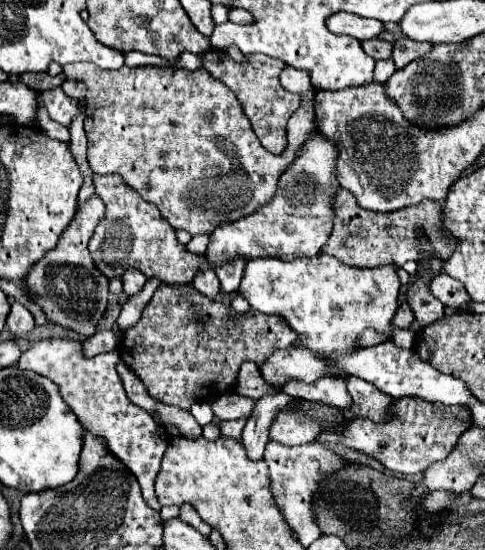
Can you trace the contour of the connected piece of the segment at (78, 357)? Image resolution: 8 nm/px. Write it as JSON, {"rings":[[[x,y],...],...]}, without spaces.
{"rings":[[[43,338],[21,354],[19,368],[33,370],[59,386],[61,398],[75,412],[85,432],[93,434],[95,438],[101,438],[105,442],[107,452],[135,474],[143,490],[145,502],[159,512],[161,506],[155,498],[153,484],[161,466],[161,456],[167,448],[167,432],[163,426],[155,426],[155,418],[147,410],[135,406],[127,398],[123,382],[115,370],[117,362],[119,362],[117,350],[87,358],[83,356],[79,340]]]}

